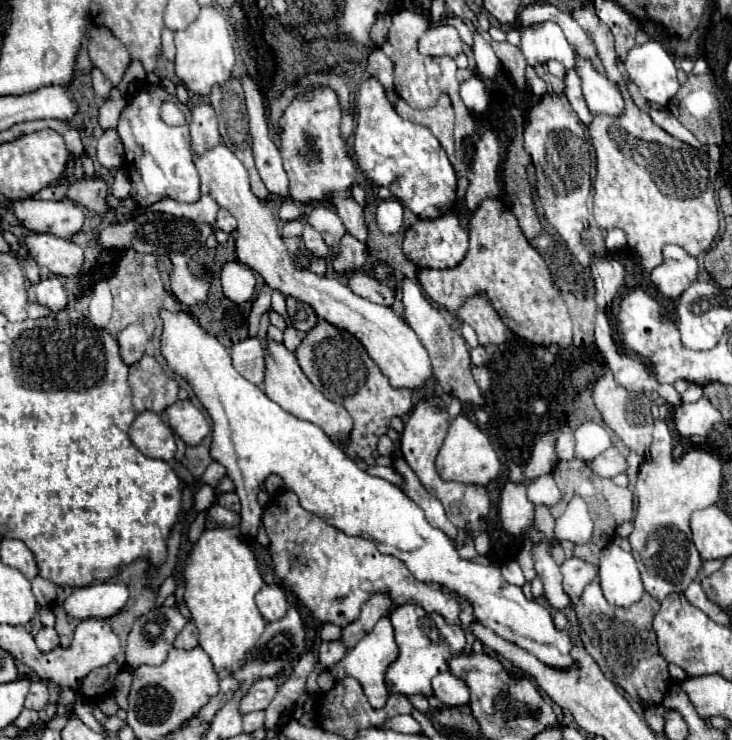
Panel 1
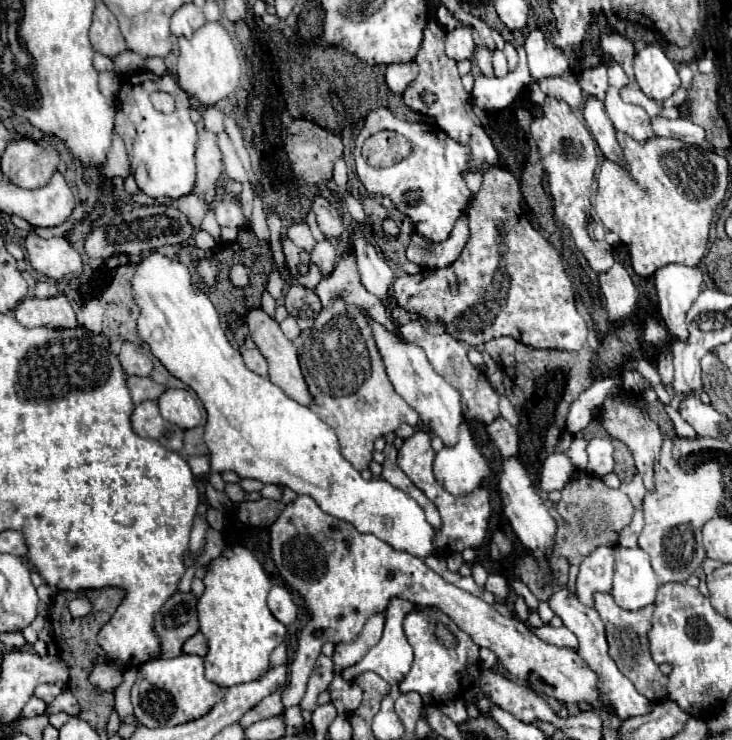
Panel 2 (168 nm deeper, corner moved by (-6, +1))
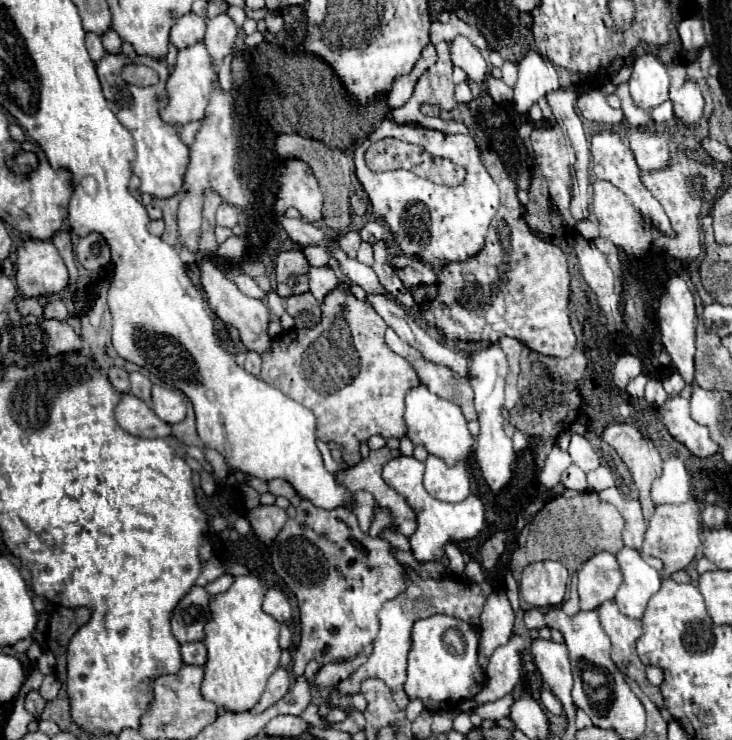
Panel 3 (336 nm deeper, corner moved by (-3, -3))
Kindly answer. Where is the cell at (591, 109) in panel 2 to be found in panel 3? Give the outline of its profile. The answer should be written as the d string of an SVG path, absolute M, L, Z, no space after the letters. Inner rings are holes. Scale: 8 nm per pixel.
M610 130L600 132L600 134L594 134L594 136L592 136L592 162L594 162L594 168L592 168L592 170L594 170L596 180L606 180L606 182L614 184L616 188L620 188L620 190L632 200L632 204L634 204L636 210L644 216L644 220L648 220L656 230L664 232L666 236L674 236L674 234L676 234L676 232L672 230L670 220L668 220L666 212L662 210L660 202L658 202L658 200L646 190L646 186L642 184L642 180L640 180L640 168L638 168L634 156L632 156L628 144L624 144L624 138L622 138L620 134L610 132Z

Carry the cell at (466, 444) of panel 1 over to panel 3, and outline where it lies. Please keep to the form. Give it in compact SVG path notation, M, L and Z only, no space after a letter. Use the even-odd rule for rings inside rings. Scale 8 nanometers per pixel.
M428 456L424 488L436 500L462 502L470 494L470 484L468 484L468 474L464 464L446 466L440 458Z

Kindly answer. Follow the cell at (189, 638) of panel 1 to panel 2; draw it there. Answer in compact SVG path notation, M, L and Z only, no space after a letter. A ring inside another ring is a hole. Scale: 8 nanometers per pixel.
M197 632L195 636L191 636L191 638L183 644L183 652L185 652L185 654L205 656L205 652L207 652L207 642L205 642L205 636L203 636L201 632Z

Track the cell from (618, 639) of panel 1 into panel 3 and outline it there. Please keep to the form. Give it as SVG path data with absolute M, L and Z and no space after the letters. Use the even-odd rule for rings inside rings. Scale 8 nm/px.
M612 600L604 602L598 608L598 616L600 616L600 624L602 624L604 632L612 640L614 664L620 668L620 672L630 676L658 708L662 708L662 694L656 686L652 686L646 680L644 664L640 662L640 658L636 654L636 640L642 636L642 622L624 616Z

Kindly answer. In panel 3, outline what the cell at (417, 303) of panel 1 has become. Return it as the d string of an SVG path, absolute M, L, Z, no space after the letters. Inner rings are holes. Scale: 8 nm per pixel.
M386 330L386 344L392 352L396 352L398 356L404 356L404 360L408 360L412 364L412 368L416 370L420 382L434 392L436 396L444 398L444 400L452 400L454 404L458 404L466 416L466 420L476 420L476 410L474 410L474 392L468 384L466 378L460 378L458 374L454 374L448 368L436 366L428 360L424 360L420 356L420 352L416 352L412 346L408 346L406 342L402 342L394 330Z

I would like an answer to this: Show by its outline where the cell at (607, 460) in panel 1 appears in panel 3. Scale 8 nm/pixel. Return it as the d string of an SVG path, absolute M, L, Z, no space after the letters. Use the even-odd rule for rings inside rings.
M574 434L574 436L570 438L568 454L570 454L572 462L574 462L576 466L580 466L584 472L590 472L590 470L594 470L594 468L600 466L600 458L598 458L596 450L592 448L592 444L590 444L584 436Z

